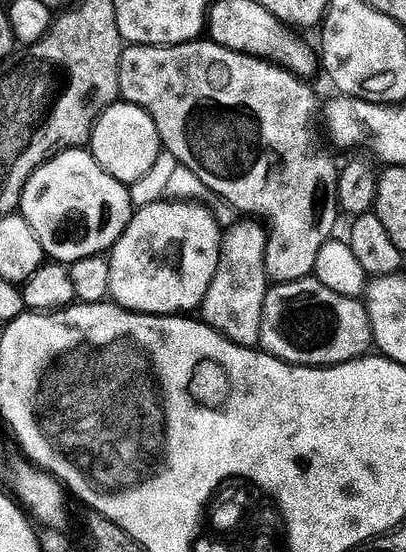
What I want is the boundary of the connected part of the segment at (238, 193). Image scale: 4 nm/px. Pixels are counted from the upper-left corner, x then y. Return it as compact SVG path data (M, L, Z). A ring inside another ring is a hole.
M201 38L190 43L173 44L170 47L154 47L148 44L129 45L125 47L122 62L119 63L119 88L121 99L128 104L136 105L146 110L154 118L158 127L161 145L167 152L177 158L180 166L189 168L194 175L203 182L214 197L221 196L230 207L244 218L255 218L263 222L268 231L268 245L264 251L264 265L269 281L273 285L282 283L294 283L300 279L306 279L313 275L318 252L322 250L324 243L333 239L336 228L337 207L337 179L338 164L320 152L316 145L316 124L318 128L318 113L321 111L321 101L316 101L316 92L311 88L307 79L288 72L278 64L271 63L258 56L246 56L242 52L235 52L229 48L223 48L221 44L209 39Z

